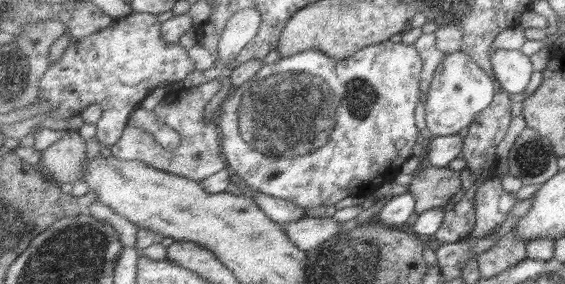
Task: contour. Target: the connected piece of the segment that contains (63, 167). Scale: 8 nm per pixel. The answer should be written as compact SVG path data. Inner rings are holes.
M80 129L68 130L58 142L43 151L42 168L58 182L76 183L84 180L83 163L86 157L86 138Z

